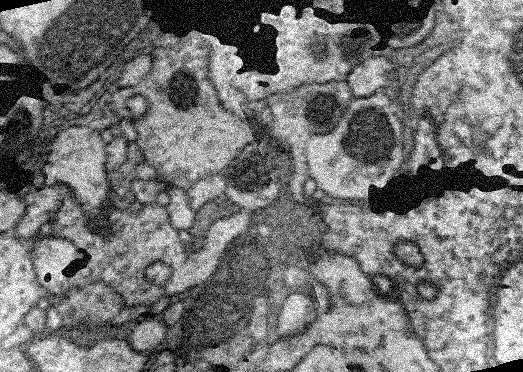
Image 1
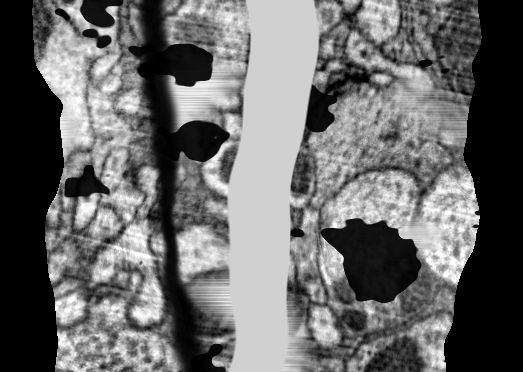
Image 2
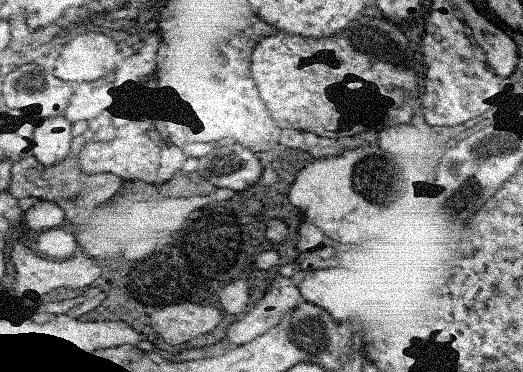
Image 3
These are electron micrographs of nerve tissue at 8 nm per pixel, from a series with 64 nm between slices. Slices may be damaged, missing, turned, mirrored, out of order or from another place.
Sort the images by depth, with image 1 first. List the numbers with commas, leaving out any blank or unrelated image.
1, 2, 3

